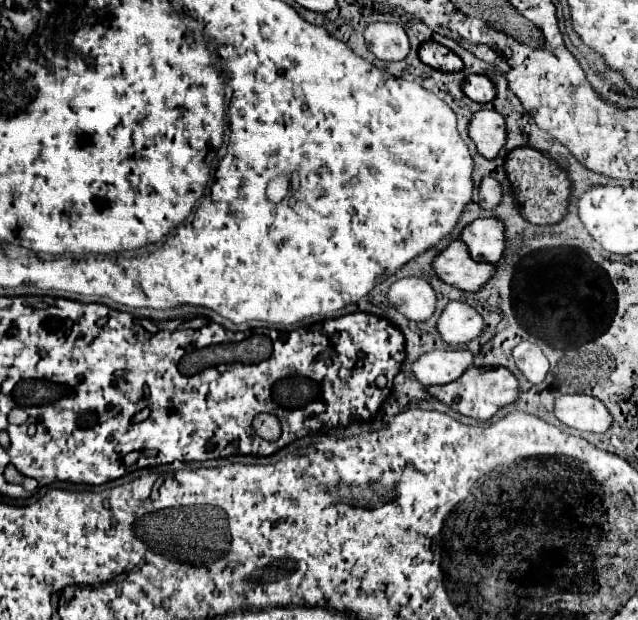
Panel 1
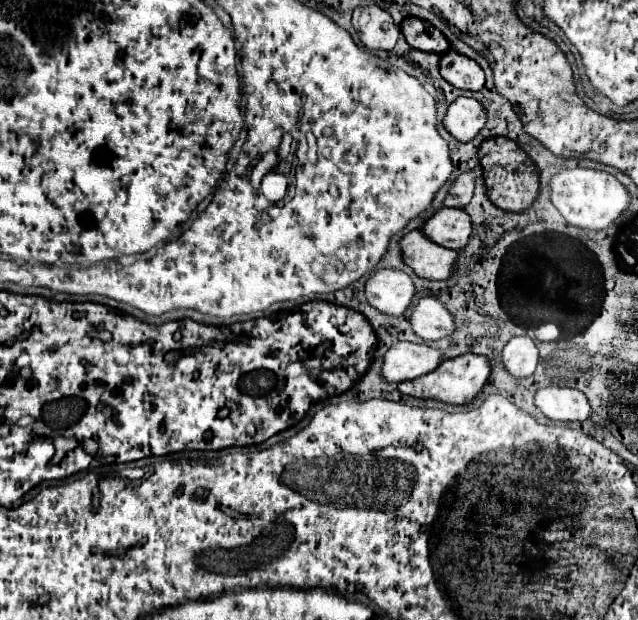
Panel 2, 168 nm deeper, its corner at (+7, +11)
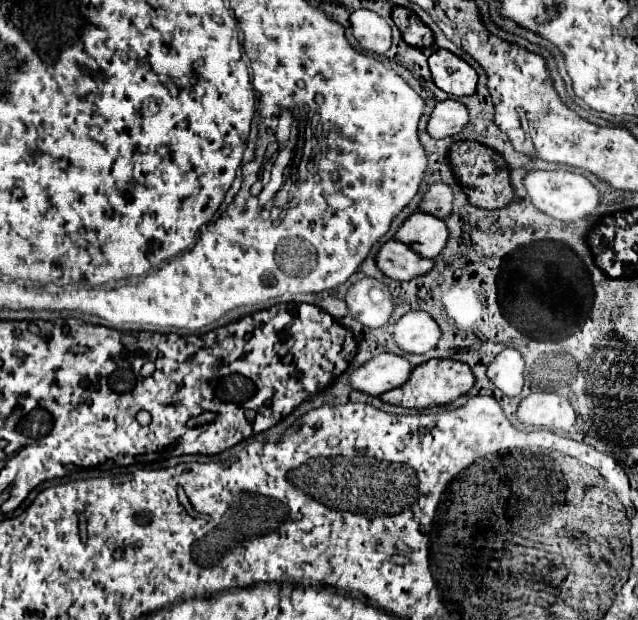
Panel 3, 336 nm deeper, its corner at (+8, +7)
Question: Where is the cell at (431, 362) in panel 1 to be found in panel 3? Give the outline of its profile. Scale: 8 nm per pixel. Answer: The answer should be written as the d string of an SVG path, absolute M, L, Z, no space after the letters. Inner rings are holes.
M379 354L351 372L349 386L369 396L381 396L403 384L411 374L411 368L411 362L399 354Z

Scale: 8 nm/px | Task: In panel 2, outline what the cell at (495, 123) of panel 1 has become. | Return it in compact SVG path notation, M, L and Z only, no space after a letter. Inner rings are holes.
M458 98L456 102L450 104L444 118L444 126L460 142L470 142L484 128L486 120L488 120L486 110L478 100Z

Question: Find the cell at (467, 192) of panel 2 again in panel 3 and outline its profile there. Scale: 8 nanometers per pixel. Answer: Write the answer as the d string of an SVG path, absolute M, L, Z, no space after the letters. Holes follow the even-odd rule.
M433 184L417 204L421 212L433 214L437 218L445 218L451 212L451 202L453 202L453 192L447 184Z

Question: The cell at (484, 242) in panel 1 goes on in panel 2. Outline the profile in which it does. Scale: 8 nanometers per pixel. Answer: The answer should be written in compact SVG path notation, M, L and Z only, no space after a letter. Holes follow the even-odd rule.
M442 208L424 224L422 230L440 246L464 250L472 234L472 222L468 212L462 208Z

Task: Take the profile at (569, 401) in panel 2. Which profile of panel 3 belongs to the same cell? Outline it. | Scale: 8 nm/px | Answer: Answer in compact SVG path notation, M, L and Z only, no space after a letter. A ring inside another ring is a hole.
M533 392L521 400L517 408L517 418L527 426L571 430L577 416L567 398L549 392Z

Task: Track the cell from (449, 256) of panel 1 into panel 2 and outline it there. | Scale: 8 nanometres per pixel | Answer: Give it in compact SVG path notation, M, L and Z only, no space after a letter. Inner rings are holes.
M412 230L400 240L404 262L422 278L430 280L446 280L452 276L458 252L448 250L436 242L432 242L428 236L424 236L422 230Z

